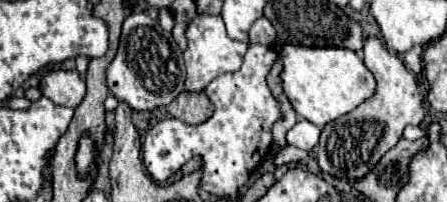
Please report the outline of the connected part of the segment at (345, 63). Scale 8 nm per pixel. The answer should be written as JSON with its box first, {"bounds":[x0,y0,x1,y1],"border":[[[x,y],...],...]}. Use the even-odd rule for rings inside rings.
{"bounds":[281,45,375,127],"border":[[[283,45],[281,51],[283,71],[283,91],[295,109],[295,113],[317,127],[353,111],[361,101],[373,97],[375,79],[369,69],[365,71],[363,61],[355,51],[345,47],[303,47],[303,45]]]}

